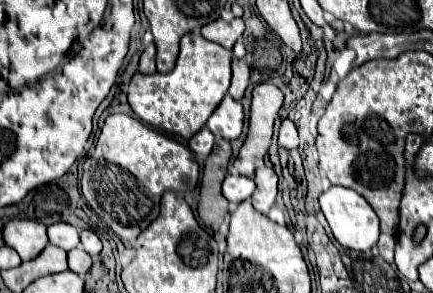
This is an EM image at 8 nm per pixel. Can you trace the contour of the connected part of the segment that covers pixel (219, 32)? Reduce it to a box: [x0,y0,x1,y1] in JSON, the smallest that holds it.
[201,19,245,49]

